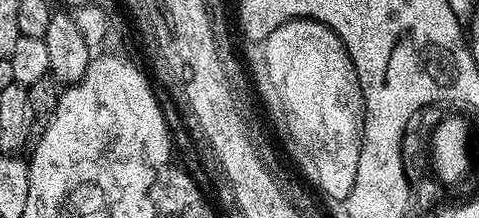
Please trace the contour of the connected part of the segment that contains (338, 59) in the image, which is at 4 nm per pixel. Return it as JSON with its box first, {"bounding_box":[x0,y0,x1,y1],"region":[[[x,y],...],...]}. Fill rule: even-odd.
{"bounding_box":[248,19,364,202],"region":[[[292,19],[284,22],[261,40],[259,44],[258,55],[252,51],[248,55],[248,65],[251,68],[252,79],[256,87],[259,97],[264,101],[267,111],[280,135],[282,142],[288,146],[293,159],[301,165],[305,173],[314,179],[314,183],[318,186],[319,191],[326,197],[334,201],[345,202],[352,194],[352,190],[356,185],[358,157],[361,156],[361,149],[364,141],[364,94],[361,91],[360,78],[357,70],[354,69],[353,59],[345,49],[341,39],[333,33],[328,26],[315,22],[313,19]]]}

